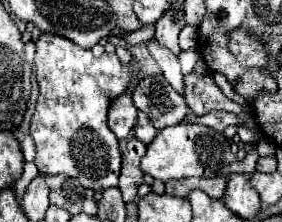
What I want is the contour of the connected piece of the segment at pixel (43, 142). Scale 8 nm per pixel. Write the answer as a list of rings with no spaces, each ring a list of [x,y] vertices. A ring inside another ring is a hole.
[[[42,33],[36,41],[36,59],[34,67],[38,71],[38,85],[40,85],[40,97],[36,105],[36,113],[32,117],[30,135],[36,141],[36,167],[44,175],[68,175],[76,177],[82,187],[88,187],[92,191],[104,191],[108,187],[118,185],[120,175],[120,149],[116,135],[108,129],[106,113],[108,105],[114,97],[124,93],[130,81],[128,69],[124,69],[116,55],[104,53],[102,57],[94,57],[90,49],[80,49],[76,43],[68,41],[66,37],[54,35],[54,33]]]

